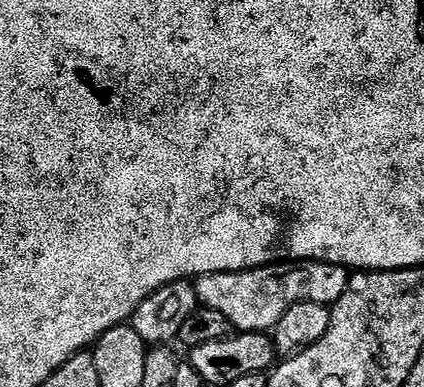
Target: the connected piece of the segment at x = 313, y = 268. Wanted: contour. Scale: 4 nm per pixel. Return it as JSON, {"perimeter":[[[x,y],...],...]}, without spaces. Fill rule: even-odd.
{"perimeter":[[[293,262],[260,266],[256,270],[207,274],[195,279],[196,301],[203,309],[222,312],[233,331],[263,334],[276,329],[278,320],[294,304],[309,302],[333,307],[346,292],[350,277],[347,266],[325,262]]]}

